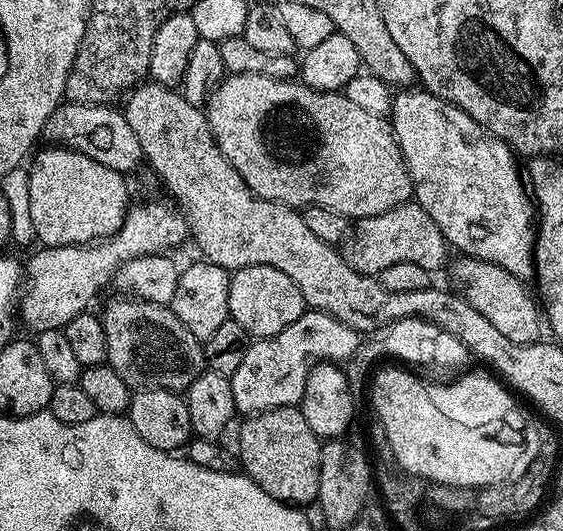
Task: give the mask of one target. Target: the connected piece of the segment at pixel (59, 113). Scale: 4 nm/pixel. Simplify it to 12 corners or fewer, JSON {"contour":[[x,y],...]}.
{"contour":[[64,100],[42,140],[124,175],[144,160],[118,108]]}

